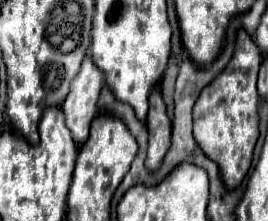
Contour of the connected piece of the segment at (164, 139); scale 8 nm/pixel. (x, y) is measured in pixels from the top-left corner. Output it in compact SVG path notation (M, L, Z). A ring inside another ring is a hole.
M154 90L150 94L150 110L148 110L148 120L146 120L150 140L148 140L148 156L146 156L146 168L150 172L158 170L168 148L170 148L170 134L172 134L172 124L166 114L164 100L160 96L160 90Z

